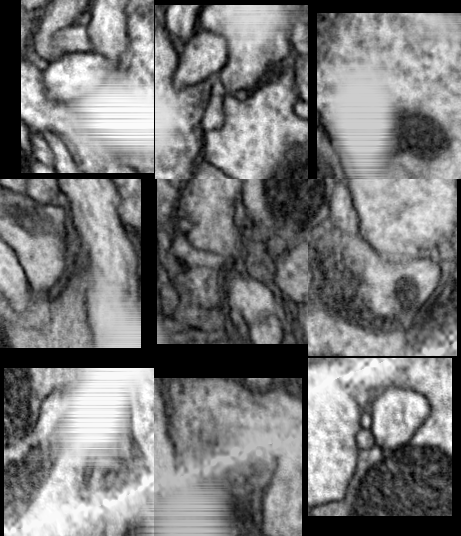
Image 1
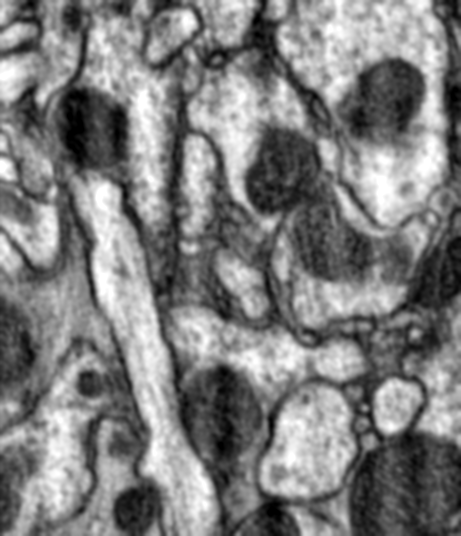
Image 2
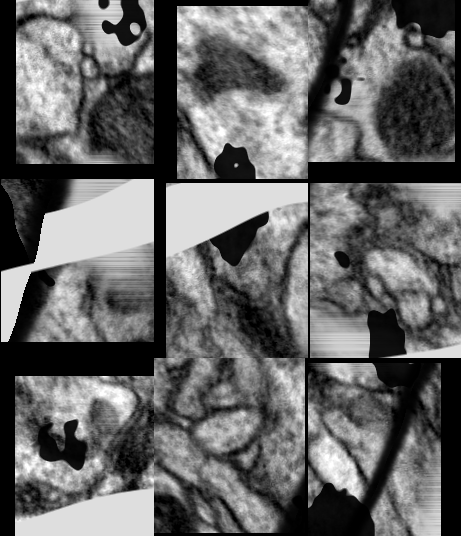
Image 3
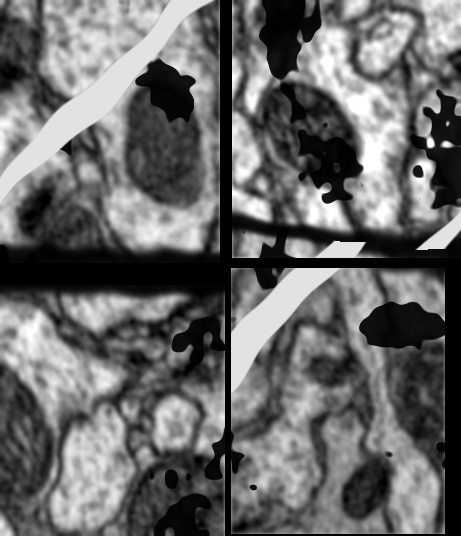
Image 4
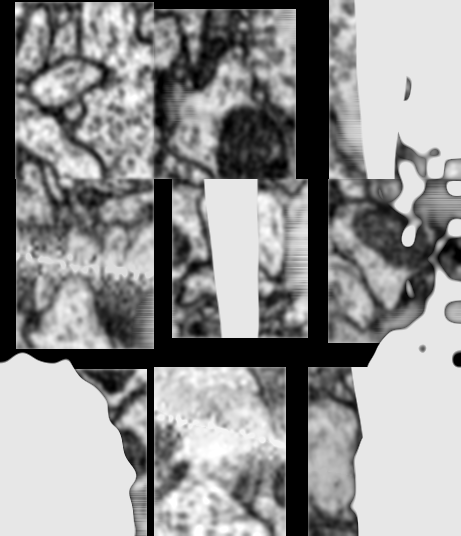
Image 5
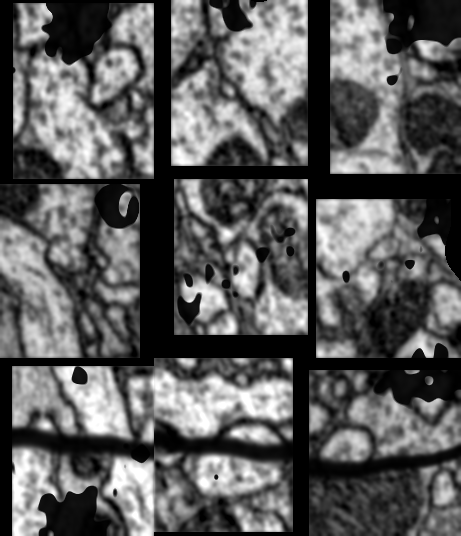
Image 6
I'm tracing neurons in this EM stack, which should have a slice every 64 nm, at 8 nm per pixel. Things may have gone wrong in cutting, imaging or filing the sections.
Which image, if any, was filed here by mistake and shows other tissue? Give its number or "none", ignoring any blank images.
none

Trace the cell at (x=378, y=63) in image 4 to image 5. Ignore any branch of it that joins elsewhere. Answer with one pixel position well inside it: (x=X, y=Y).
(x=164, y=42)

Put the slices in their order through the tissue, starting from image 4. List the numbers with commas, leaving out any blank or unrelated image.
4, 2, 6, 1, 3, 5

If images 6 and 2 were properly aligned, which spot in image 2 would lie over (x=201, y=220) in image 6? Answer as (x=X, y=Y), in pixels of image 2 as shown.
(x=243, y=207)

